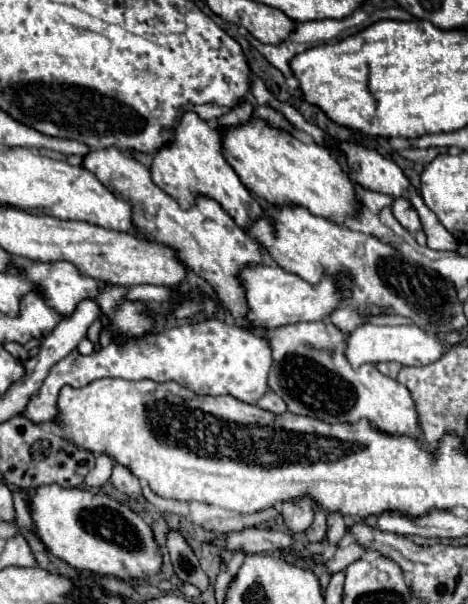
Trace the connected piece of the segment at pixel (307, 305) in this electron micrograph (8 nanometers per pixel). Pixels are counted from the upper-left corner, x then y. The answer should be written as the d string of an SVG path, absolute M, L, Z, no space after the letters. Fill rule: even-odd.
M252 265L244 267L238 273L240 285L246 293L246 303L248 303L248 313L246 321L248 327L254 329L278 329L284 325L294 325L300 321L324 321L330 311L334 311L340 303L348 299L348 291L338 291L336 281L330 277L324 277L318 285L310 285L298 275L282 269L280 265Z

